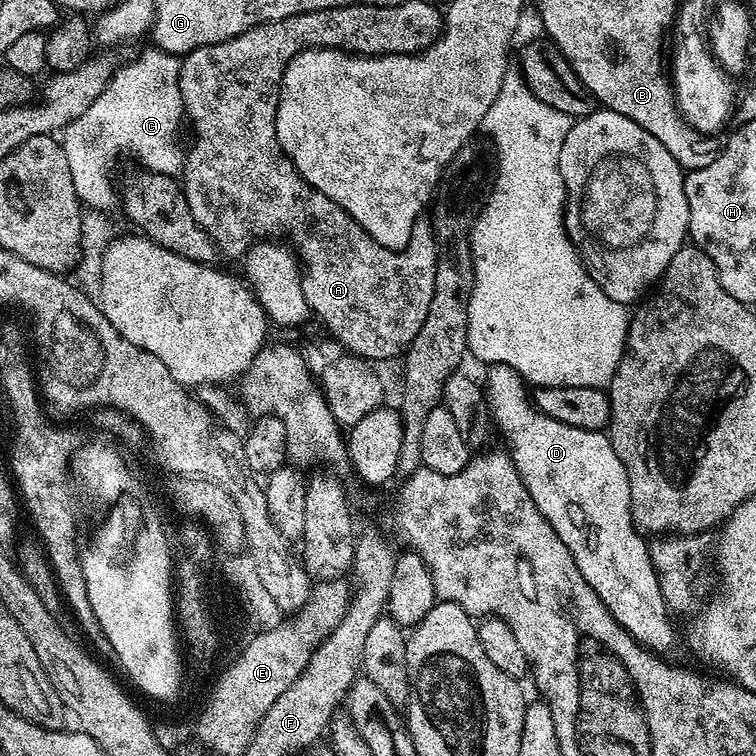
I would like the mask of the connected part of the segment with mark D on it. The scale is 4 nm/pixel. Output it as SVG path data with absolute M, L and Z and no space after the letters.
M497 364L489 367L487 372L486 395L491 419L504 434L504 440L508 443L506 451L512 457L526 490L530 490L534 506L538 506L546 522L554 526L554 534L566 542L566 550L570 550L578 570L582 570L582 578L590 582L615 620L644 647L651 648L657 654L668 654L676 644L673 617L658 586L656 571L648 553L649 541L632 522L630 482L626 478L626 466L622 466L622 458L614 454L612 439L604 432L578 430L574 426L566 426L566 422L558 422L537 412L533 397L527 392L529 389L525 380L513 368Z

